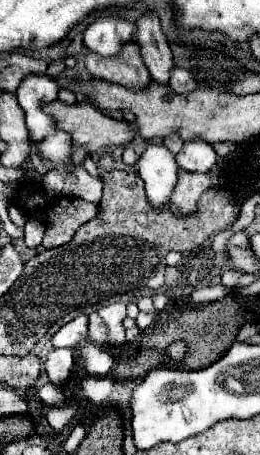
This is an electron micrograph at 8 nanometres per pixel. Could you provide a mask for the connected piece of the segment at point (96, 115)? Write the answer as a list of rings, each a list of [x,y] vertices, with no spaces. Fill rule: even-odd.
[[[55,100],[55,102],[47,104],[45,112],[51,114],[57,120],[57,126],[61,130],[73,134],[73,144],[75,146],[85,146],[91,154],[103,154],[103,152],[111,150],[113,146],[127,144],[133,138],[133,130],[131,130],[129,124],[125,124],[121,120],[115,120],[115,118],[103,114],[101,110],[97,110],[89,102],[81,102],[81,104],[75,104],[75,106],[67,106],[67,104],[61,104],[59,100]]]

